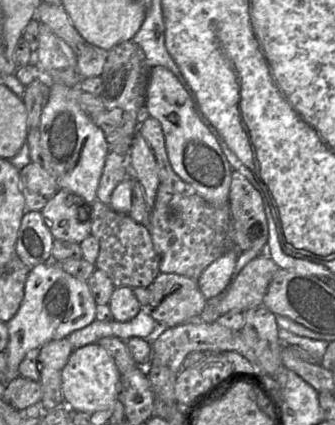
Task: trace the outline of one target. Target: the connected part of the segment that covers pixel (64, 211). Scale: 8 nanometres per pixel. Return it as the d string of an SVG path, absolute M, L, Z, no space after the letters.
M59 189L40 212L54 239L80 244L91 235L90 214L87 213L87 219L81 221L79 206L72 202L69 195L75 194Z

